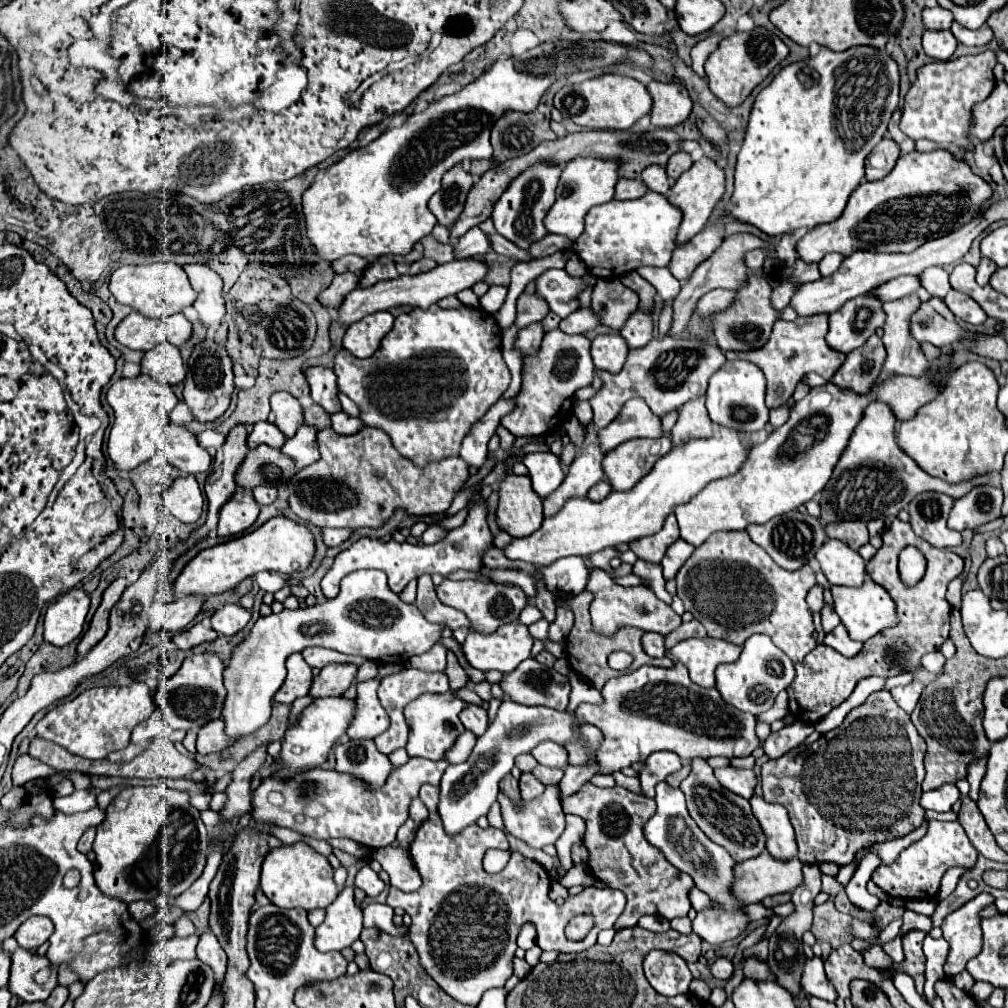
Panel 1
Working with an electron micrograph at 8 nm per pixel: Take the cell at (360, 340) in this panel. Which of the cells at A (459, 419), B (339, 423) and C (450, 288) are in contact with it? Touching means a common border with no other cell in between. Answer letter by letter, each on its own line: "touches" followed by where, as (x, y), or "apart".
A: touches (375, 351)
B: apart
C: touches (367, 315)

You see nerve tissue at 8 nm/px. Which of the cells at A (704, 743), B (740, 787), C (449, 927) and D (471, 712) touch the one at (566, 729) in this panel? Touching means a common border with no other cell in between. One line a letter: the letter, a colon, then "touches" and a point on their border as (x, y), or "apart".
A: touches (584, 742)
B: apart
C: touches (441, 819)
D: touches (485, 731)

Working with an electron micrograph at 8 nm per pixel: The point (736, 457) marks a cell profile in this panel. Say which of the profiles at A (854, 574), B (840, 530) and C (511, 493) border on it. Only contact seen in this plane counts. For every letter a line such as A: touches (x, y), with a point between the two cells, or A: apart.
A: apart
B: apart
C: touches (532, 532)

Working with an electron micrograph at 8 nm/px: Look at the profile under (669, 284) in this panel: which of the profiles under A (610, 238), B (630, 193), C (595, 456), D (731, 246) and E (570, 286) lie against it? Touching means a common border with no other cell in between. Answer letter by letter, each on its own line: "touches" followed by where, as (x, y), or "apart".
A: touches (652, 265)
B: apart
C: apart
D: touches (678, 292)
E: apart

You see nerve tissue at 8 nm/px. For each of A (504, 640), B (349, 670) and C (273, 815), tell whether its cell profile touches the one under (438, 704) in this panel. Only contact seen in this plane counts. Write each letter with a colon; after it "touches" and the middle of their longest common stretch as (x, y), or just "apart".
A: apart
B: apart
C: touches (444, 752)

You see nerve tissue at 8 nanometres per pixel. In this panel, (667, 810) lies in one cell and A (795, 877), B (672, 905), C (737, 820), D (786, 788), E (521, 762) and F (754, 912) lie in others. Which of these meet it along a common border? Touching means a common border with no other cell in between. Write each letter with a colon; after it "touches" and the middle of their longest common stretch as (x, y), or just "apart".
A: touches (733, 885)
B: touches (662, 854)
C: touches (702, 830)
D: apart
E: apart
F: touches (747, 913)

